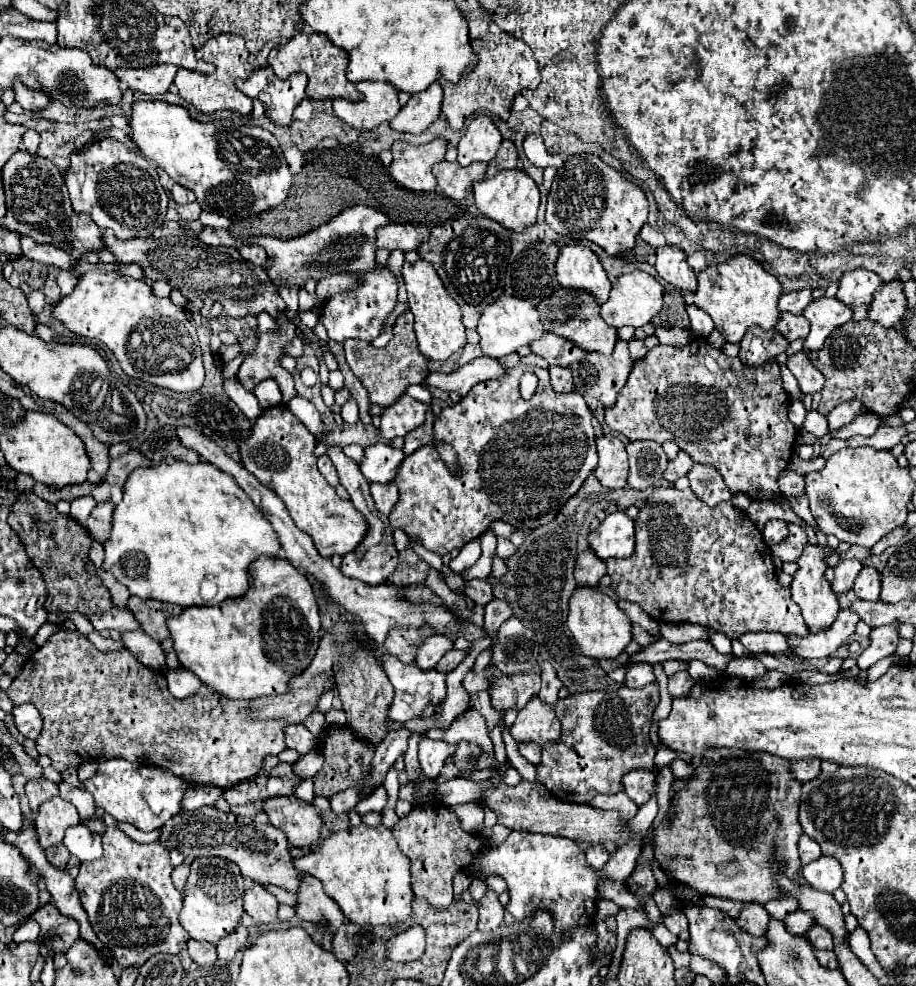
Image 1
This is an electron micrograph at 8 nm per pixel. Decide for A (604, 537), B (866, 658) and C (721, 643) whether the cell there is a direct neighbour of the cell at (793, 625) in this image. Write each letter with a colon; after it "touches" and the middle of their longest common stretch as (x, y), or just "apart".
A: touches (615, 557)
B: apart
C: touches (720, 633)

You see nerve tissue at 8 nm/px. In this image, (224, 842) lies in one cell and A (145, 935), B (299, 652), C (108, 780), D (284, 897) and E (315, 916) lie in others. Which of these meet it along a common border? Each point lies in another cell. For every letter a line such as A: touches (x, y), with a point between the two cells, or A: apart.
A: touches (164, 845)
B: apart
C: touches (171, 819)
D: touches (280, 887)
E: touches (300, 883)

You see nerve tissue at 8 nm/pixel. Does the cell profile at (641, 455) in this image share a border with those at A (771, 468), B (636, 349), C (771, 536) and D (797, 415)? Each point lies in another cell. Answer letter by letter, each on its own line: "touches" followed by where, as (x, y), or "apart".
A: touches (647, 440)
B: apart
C: apart
D: apart

